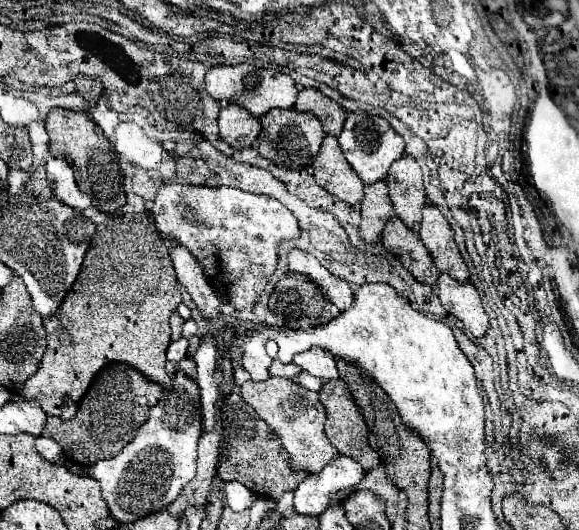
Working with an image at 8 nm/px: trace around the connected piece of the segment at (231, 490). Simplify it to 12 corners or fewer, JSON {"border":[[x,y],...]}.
{"border":[[235,481],[225,483],[233,511],[249,509],[257,499],[251,489]]}

